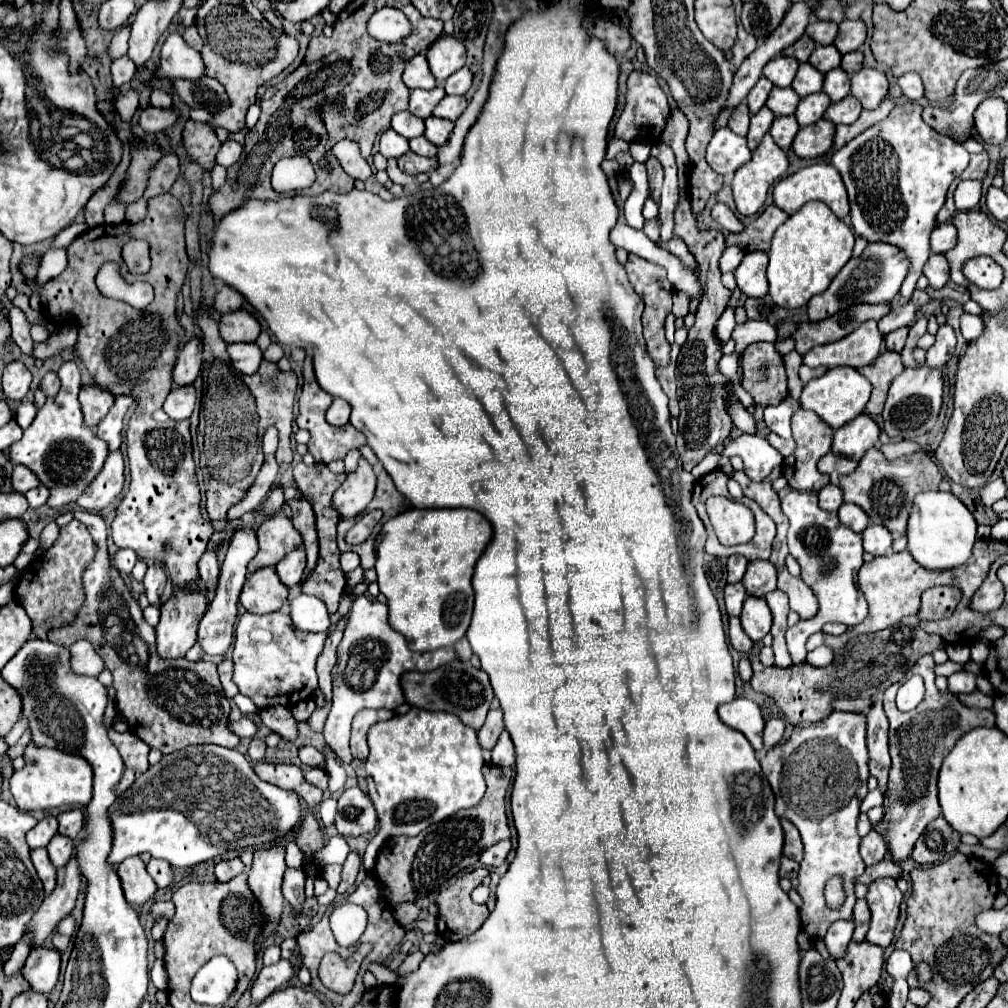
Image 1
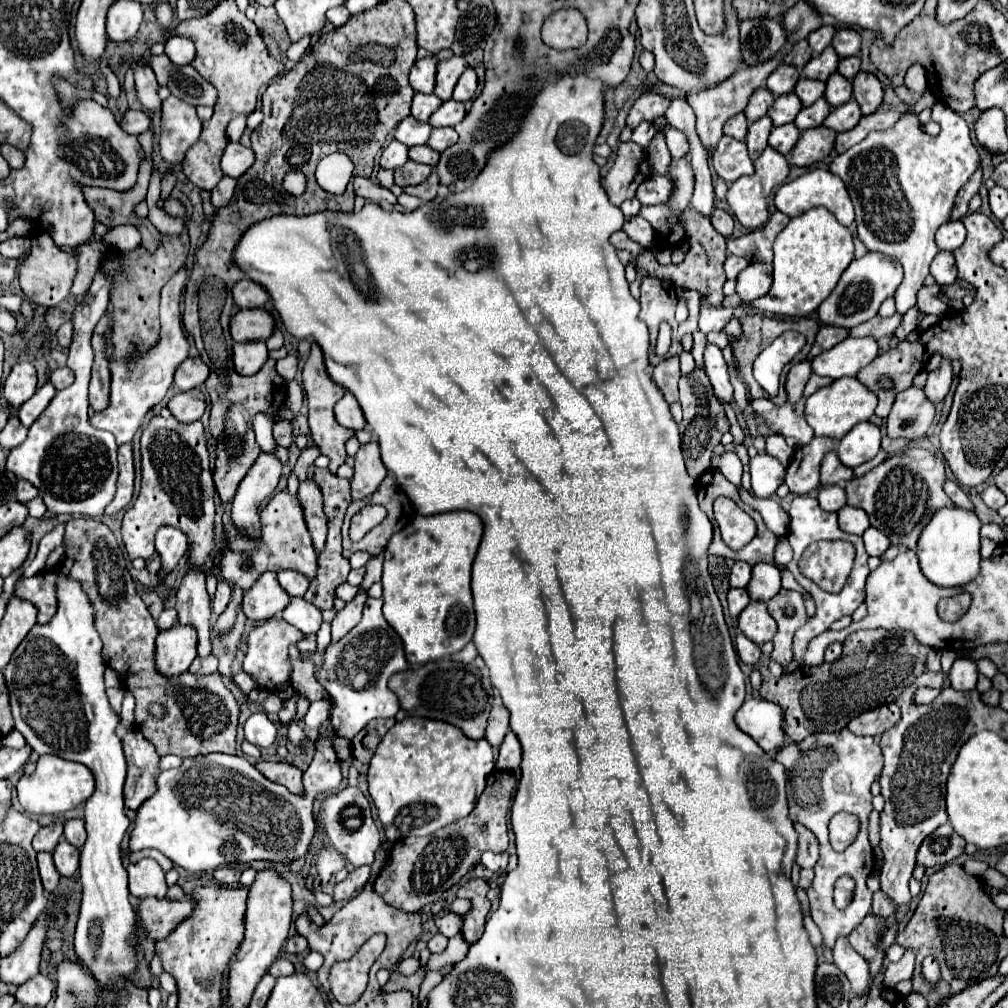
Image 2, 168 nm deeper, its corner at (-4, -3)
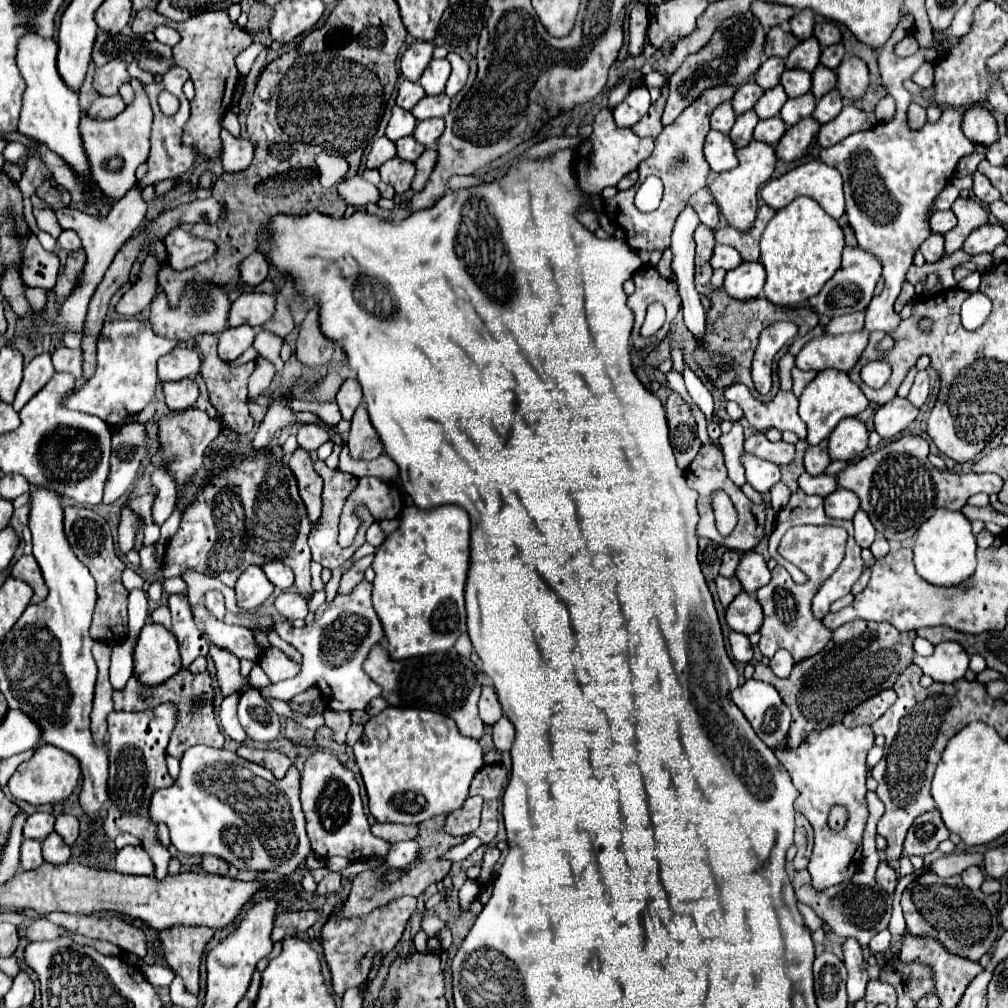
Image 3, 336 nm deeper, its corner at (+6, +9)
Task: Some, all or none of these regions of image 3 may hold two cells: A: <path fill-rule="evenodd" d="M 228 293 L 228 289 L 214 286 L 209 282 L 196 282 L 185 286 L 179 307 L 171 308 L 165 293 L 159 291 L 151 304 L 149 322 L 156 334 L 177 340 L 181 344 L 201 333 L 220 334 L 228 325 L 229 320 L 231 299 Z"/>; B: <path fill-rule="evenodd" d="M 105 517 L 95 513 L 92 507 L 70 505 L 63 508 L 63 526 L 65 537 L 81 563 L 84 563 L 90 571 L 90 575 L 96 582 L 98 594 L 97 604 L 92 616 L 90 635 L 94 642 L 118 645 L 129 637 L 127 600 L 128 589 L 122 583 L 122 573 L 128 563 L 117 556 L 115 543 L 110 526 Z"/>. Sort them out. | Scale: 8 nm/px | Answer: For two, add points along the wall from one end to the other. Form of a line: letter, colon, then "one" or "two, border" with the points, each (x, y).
A: one
B: one

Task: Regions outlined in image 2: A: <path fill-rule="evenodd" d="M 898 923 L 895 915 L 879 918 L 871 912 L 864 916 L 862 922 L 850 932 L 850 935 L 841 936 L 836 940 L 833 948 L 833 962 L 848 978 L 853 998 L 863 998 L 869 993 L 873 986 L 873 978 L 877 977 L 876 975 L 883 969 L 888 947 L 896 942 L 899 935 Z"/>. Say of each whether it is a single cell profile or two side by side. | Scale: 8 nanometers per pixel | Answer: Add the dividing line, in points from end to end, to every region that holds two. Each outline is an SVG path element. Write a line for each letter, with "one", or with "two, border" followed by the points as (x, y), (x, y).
A: two, border (847, 936), (849, 944), (868, 964), (870, 974), (873, 977)

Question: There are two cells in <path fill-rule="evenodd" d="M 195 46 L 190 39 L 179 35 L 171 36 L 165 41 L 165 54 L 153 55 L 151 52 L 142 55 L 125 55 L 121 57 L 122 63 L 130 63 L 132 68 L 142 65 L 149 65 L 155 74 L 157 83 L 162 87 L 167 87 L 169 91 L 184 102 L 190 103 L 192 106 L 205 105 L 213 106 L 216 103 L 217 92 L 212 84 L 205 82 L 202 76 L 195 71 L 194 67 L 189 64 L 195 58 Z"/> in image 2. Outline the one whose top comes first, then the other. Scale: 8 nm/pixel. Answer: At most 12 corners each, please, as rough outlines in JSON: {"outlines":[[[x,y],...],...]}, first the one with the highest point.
{"outlines":[[[186,37],[165,41],[165,55],[176,66],[189,65],[196,55]],[[165,54],[125,55],[149,65],[157,83],[192,106],[213,106],[217,92],[190,65]]]}

